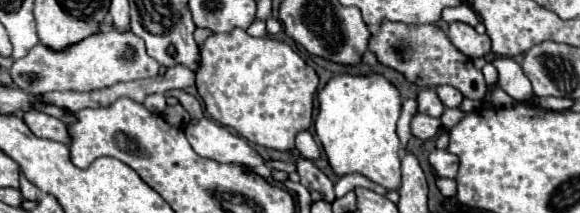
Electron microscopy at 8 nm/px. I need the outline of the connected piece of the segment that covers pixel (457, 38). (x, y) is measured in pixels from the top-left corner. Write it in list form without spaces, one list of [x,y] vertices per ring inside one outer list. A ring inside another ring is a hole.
[[[462,22],[450,24],[448,38],[468,58],[482,58],[490,52],[490,38],[486,34],[478,34],[468,24]]]

